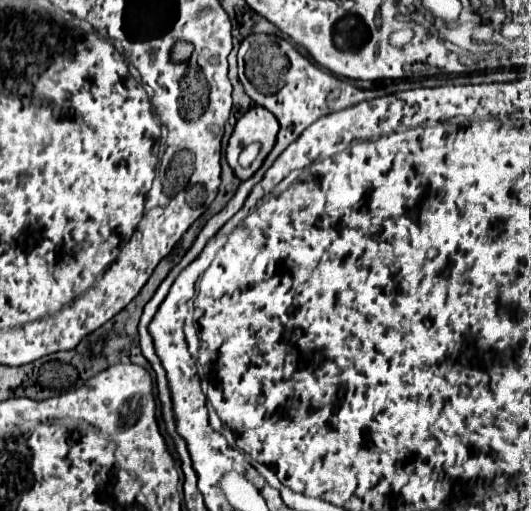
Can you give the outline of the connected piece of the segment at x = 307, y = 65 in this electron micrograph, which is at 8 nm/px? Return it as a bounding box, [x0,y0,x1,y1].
[171,34,373,276]

